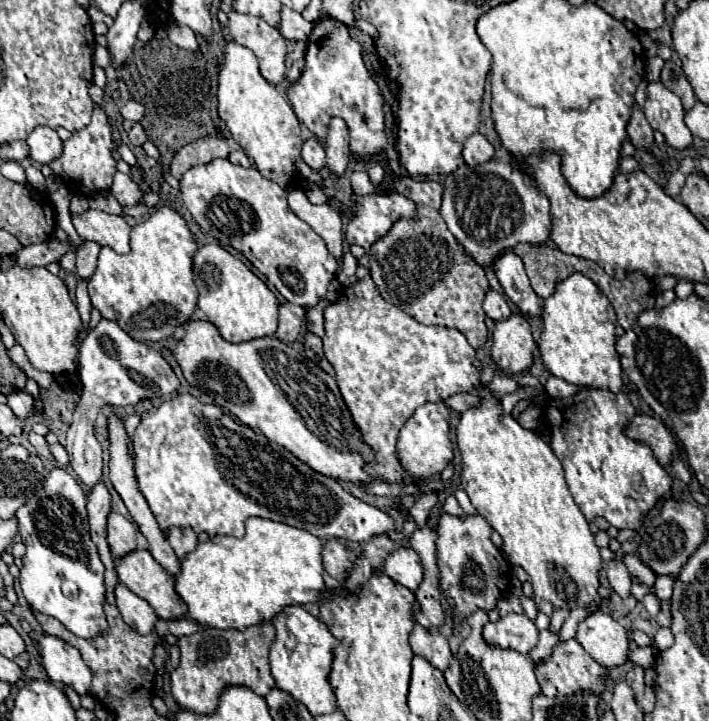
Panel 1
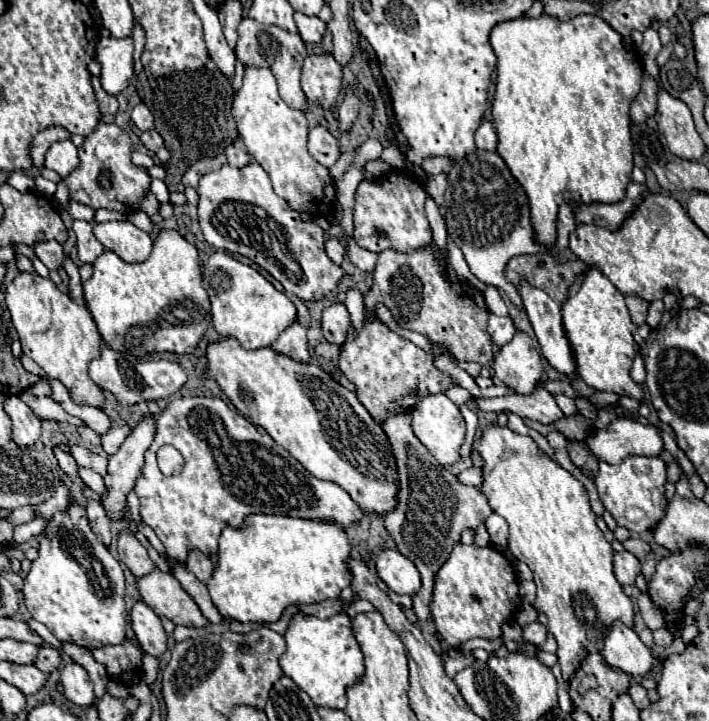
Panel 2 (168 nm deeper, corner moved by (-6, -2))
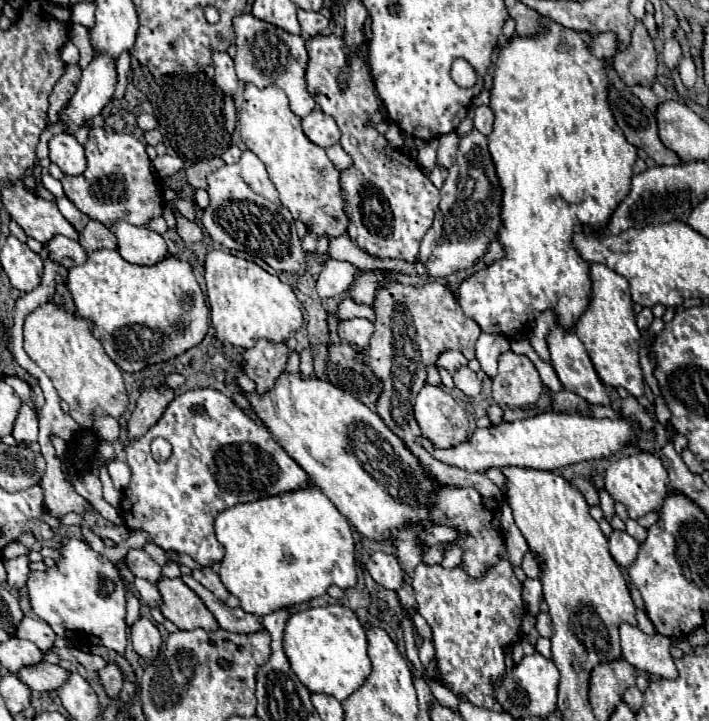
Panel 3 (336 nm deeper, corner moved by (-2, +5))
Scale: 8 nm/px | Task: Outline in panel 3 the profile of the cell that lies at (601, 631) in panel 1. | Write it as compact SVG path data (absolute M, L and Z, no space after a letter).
M620 624L622 658L634 668L662 678L676 678L678 670L670 656L670 638L662 634L644 634L638 626Z

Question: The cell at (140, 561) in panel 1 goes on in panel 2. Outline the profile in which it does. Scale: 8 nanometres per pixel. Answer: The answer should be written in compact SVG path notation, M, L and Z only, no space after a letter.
M156 569L150 575L140 577L138 591L142 595L142 601L158 617L166 617L174 625L186 625L194 629L208 625L208 619L202 615L202 611L198 611L194 599L182 591L182 585L170 573Z

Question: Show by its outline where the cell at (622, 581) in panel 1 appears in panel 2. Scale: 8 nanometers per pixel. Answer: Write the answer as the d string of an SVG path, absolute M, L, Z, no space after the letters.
M630 551L614 553L614 573L620 585L632 585L641 572L641 563Z

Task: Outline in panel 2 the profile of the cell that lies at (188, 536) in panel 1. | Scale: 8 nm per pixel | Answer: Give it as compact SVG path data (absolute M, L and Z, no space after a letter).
M192 551L192 553L190 553L190 557L188 557L188 561L186 561L186 567L188 567L188 571L192 571L192 573L196 575L196 579L200 579L202 583L208 583L208 579L210 579L212 573L214 573L212 561L210 561L206 555L202 555L200 551Z

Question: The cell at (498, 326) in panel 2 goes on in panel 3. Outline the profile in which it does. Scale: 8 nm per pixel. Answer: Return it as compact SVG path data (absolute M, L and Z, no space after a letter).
M482 332L478 342L476 342L476 358L482 366L482 370L494 378L496 376L496 362L498 362L498 356L510 348L510 342L506 336L502 334L488 334L488 332Z

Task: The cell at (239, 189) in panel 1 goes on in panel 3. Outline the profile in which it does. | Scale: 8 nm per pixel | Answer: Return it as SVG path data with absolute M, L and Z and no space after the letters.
M244 150L236 164L224 164L208 176L210 204L202 212L202 226L210 238L230 250L240 250L250 256L262 258L276 272L306 274L308 252L300 244L294 218L282 206L274 190L264 162L250 150Z

